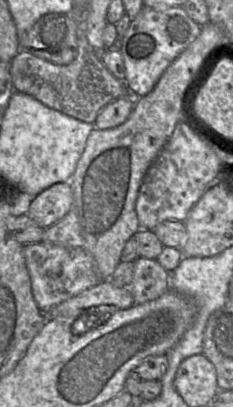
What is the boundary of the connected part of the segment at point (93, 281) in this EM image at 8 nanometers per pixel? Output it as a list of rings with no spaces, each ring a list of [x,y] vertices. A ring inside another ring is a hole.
[[[38,242],[24,244],[23,254],[31,280],[34,300],[45,316],[52,307],[96,286],[102,281],[94,257],[83,247],[67,248]]]

